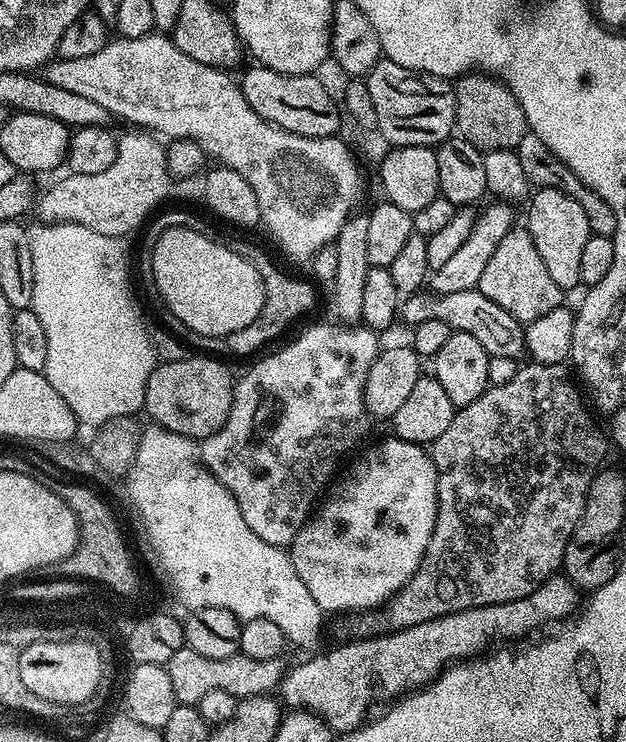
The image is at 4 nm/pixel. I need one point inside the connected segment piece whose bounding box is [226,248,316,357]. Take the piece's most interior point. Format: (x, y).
(286, 298)

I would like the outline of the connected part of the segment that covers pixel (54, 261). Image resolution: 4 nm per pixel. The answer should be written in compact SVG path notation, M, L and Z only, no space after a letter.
M37 223L37 228L31 229L28 241L30 242L30 254L34 258L34 298L32 299L31 310L38 314L42 326L46 329L46 366L43 374L50 382L54 390L70 406L70 410L75 414L77 421L81 425L92 424L99 426L110 422L114 418L123 416L136 416L143 409L144 395L146 394L146 382L150 374L156 369L157 359L155 350L152 349L149 329L144 329L144 320L140 317L140 312L136 309L136 304L132 301L132 284L128 281L128 256L124 253L124 248L119 239L106 234L98 234L86 226L77 224L45 224Z

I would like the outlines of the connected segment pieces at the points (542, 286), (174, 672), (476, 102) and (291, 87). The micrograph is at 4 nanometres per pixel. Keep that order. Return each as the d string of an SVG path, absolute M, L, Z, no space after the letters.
M513 226L498 242L498 250L494 250L490 262L486 262L486 271L482 273L478 290L490 298L490 302L498 302L506 314L510 314L519 324L527 325L542 314L550 314L550 310L561 307L562 290L554 278L546 270L538 249L534 247L534 238L530 238L527 227Z
M185 646L178 650L178 654L174 654L174 658L170 658L166 667L176 703L199 705L200 700L210 694L210 690L226 690L226 694L234 694L240 700L271 693L284 679L284 663L283 659L263 660L243 654L230 658L205 658L203 654L198 654L198 650L190 650Z
M473 70L455 81L454 91L455 131L478 151L485 153L490 150L514 150L530 131L526 114L522 114L522 106L518 106L518 98L514 98L504 81L496 79L495 76Z
M252 66L244 77L239 77L238 83L242 94L246 94L246 102L250 102L250 110L254 110L254 114L266 122L306 138L336 136L339 133L340 116L342 120L342 108L337 101L336 104L332 101L327 86L318 77L316 74L291 76L263 66Z

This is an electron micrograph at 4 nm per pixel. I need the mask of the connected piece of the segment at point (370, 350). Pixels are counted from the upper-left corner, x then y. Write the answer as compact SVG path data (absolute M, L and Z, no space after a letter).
M339 322L331 323L312 324L301 336L294 337L285 348L264 354L269 354L269 356L261 355L255 361L257 364L241 380L239 377L235 381L232 390L232 405L226 422L217 432L207 436L198 448L201 462L214 474L214 478L218 478L218 482L222 482L222 486L226 486L226 490L230 490L230 494L234 494L234 498L238 502L238 510L242 510L242 518L246 518L246 526L250 526L250 530L254 530L254 534L258 534L258 538L262 538L262 542L270 542L279 548L291 545L293 538L300 533L302 526L317 507L318 501L325 495L326 489L333 483L334 477L341 471L340 463L344 459L347 461L365 443L363 440L368 436L368 427L374 424L373 417L369 415L368 407L365 404L364 388L367 386L371 364L375 362L376 356L382 349L382 343L376 337L379 335L371 328L349 326Z

